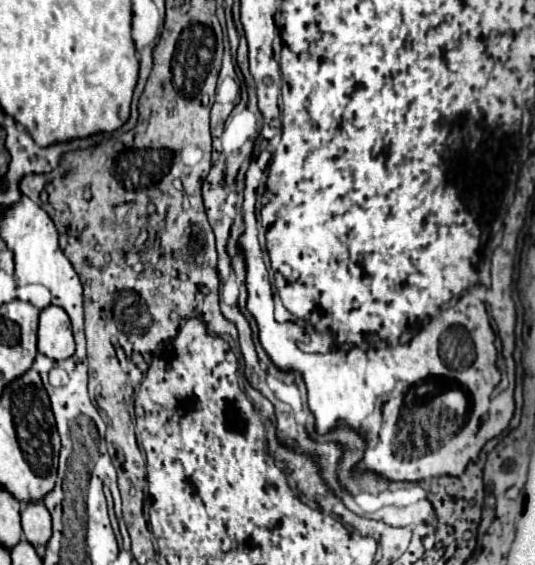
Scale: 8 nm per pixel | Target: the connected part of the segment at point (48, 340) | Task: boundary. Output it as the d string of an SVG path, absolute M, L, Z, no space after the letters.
M48 306L40 312L38 352L58 362L74 356L76 352L70 318L58 306Z

